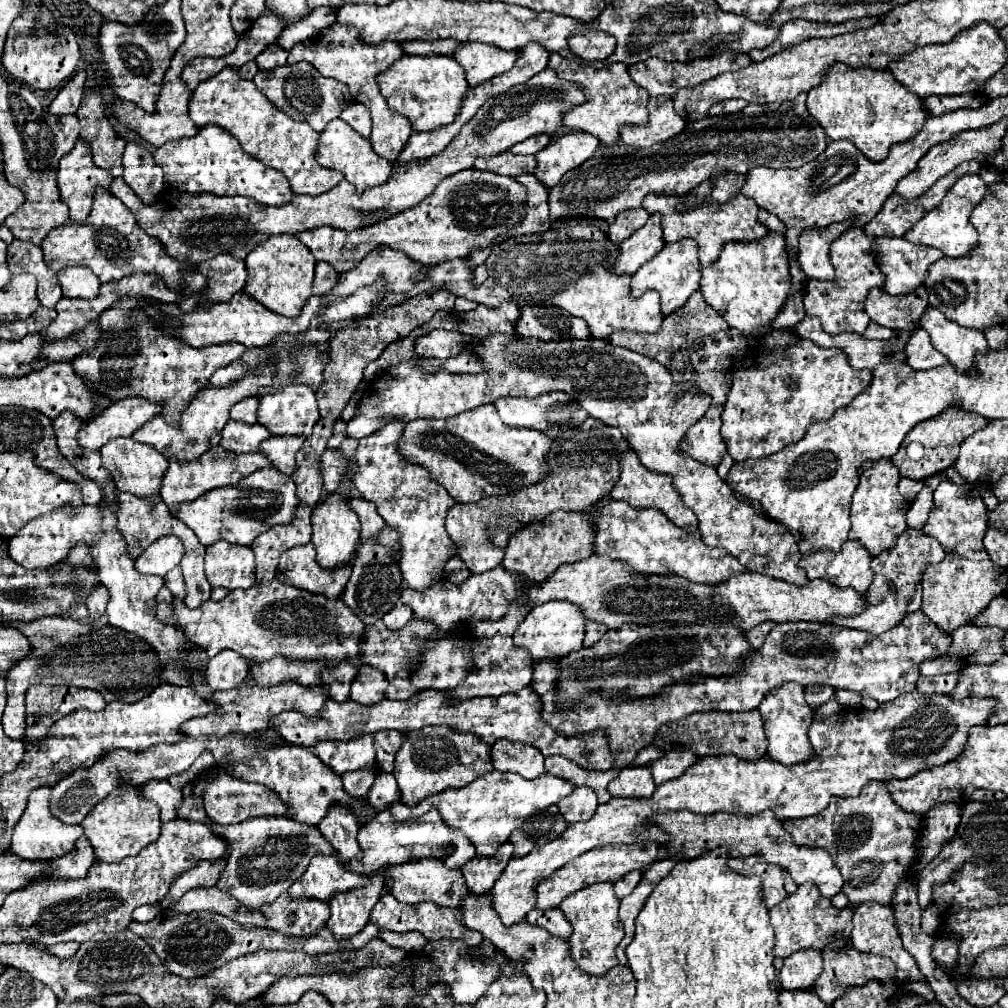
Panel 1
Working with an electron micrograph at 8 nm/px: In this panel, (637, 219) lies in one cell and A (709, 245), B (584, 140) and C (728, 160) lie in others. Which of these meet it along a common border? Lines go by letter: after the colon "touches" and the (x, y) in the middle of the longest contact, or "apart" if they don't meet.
A: touches (646, 211)
B: apart
C: touches (623, 211)

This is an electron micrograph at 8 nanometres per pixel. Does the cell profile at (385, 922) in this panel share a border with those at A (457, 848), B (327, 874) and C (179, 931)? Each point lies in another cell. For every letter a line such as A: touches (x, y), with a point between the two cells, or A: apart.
A: apart
B: apart
C: touches (375, 924)

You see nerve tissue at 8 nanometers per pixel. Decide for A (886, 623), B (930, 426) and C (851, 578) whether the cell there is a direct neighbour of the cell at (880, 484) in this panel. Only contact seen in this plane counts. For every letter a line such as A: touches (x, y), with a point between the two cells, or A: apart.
A: touches (891, 547)
B: touches (896, 467)
C: touches (862, 545)

